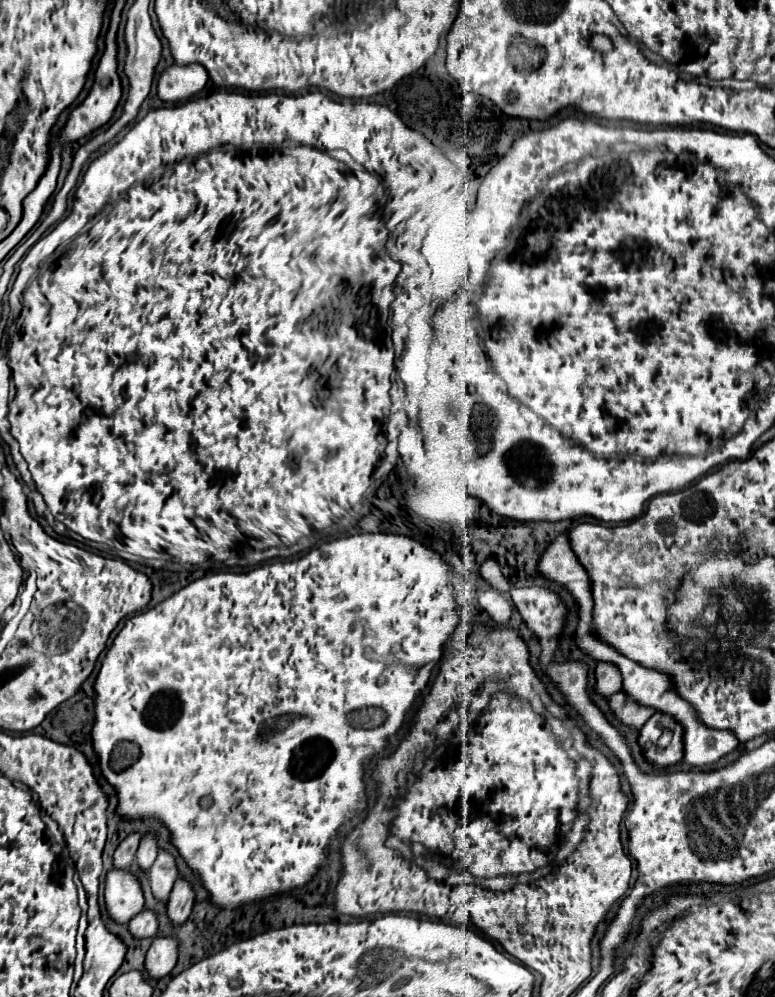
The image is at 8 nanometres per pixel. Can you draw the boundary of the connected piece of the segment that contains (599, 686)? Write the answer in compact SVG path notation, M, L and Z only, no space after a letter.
M598 664L596 666L596 692L610 698L612 694L620 692L620 672L612 664Z

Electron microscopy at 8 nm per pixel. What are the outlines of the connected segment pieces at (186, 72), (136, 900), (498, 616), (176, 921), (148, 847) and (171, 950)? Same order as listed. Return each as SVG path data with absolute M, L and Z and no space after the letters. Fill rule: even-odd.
M200 64L168 66L158 78L158 98L164 102L182 102L200 92L208 82L208 72Z
M116 868L106 876L104 898L108 916L118 924L128 924L144 908L144 896L138 880L130 872L120 872Z
M496 590L478 593L478 602L486 610L495 624L507 624L511 617L512 607L502 594Z
M178 878L178 882L174 884L172 892L170 892L170 898L168 898L168 906L166 906L166 912L168 912L168 920L172 922L174 928L182 926L190 914L192 914L192 904L194 904L194 892L192 892L192 886Z
M144 836L140 842L140 848L138 848L138 854L136 854L136 862L138 862L140 870L148 872L156 860L156 854L158 854L158 848L156 848L154 836Z
M156 938L146 954L144 970L150 978L164 978L176 966L178 958L178 942L174 938Z

